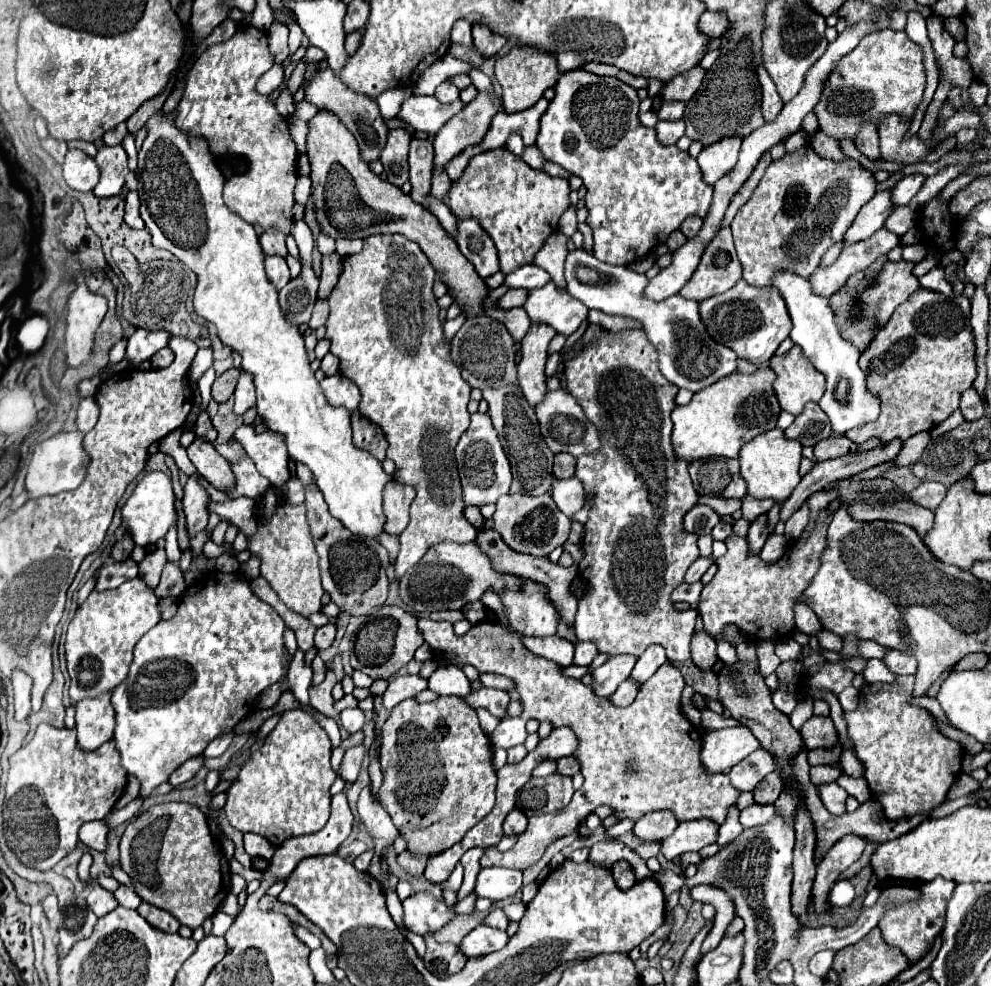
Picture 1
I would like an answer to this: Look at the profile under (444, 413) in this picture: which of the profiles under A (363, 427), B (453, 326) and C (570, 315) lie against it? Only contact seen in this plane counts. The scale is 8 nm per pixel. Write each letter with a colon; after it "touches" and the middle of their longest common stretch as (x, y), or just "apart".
A: touches (379, 427)
B: touches (444, 333)
C: apart

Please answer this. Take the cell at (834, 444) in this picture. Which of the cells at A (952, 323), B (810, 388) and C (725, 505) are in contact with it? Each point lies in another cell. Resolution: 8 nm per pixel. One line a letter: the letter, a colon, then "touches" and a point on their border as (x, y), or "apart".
A: touches (851, 440)
B: apart
C: apart

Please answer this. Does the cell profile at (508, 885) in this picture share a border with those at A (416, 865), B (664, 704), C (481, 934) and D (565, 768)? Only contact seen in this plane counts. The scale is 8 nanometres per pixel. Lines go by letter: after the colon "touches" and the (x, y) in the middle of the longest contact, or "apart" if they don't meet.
A: apart
B: touches (503, 867)
C: apart
D: apart

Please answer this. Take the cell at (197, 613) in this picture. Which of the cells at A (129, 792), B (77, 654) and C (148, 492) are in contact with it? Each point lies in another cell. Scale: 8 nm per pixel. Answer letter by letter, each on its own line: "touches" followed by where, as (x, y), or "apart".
A: touches (138, 780)
B: touches (133, 654)
C: apart

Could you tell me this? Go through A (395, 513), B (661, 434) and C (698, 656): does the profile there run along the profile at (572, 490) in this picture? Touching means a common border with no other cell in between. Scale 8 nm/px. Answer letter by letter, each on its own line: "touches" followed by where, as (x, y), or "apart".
A: apart
B: touches (582, 484)
C: apart

